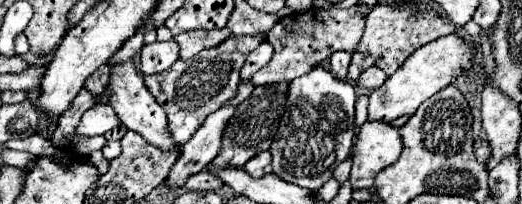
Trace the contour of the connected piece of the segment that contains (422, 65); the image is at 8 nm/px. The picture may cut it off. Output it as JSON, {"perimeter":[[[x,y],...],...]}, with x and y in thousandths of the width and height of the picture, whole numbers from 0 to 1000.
{"perimeter":[[[872,167],[849,176],[833,206],[814,216],[810,235],[795,245],[784,294],[776,294],[772,333],[761,343],[753,373],[738,392],[734,422],[711,451],[711,500],[707,500],[707,578],[703,588],[726,588],[726,578],[764,578],[772,559],[795,559],[799,529],[826,480],[833,451],[852,431],[860,402],[872,392],[872,373],[902,324],[910,245],[902,206],[883,196]]]}

